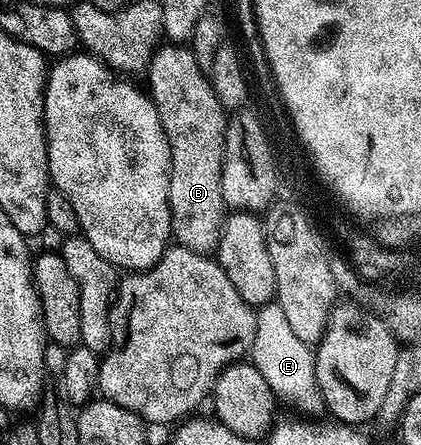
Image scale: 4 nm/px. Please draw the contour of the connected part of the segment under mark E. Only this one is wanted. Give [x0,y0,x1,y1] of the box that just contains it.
[249,301,323,414]

